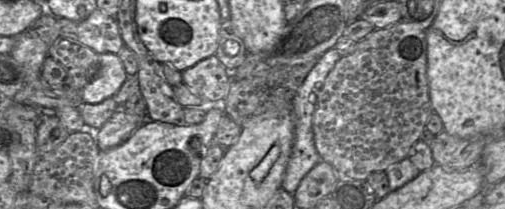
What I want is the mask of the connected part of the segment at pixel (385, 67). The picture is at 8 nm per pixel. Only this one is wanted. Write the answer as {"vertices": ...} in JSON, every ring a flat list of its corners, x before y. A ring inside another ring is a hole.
{"vertices":[[400,21,390,27,374,30,363,40,358,42,356,49,352,54,341,57,335,64,334,68,330,71,318,94,315,111,313,113,312,129,315,146,320,155,321,161,325,161,332,165,339,181,367,180,372,173,386,171,390,166,400,162,406,157,409,157,412,147,419,141,432,113,433,109,430,102,427,81,426,31,420,29,414,23]]}

